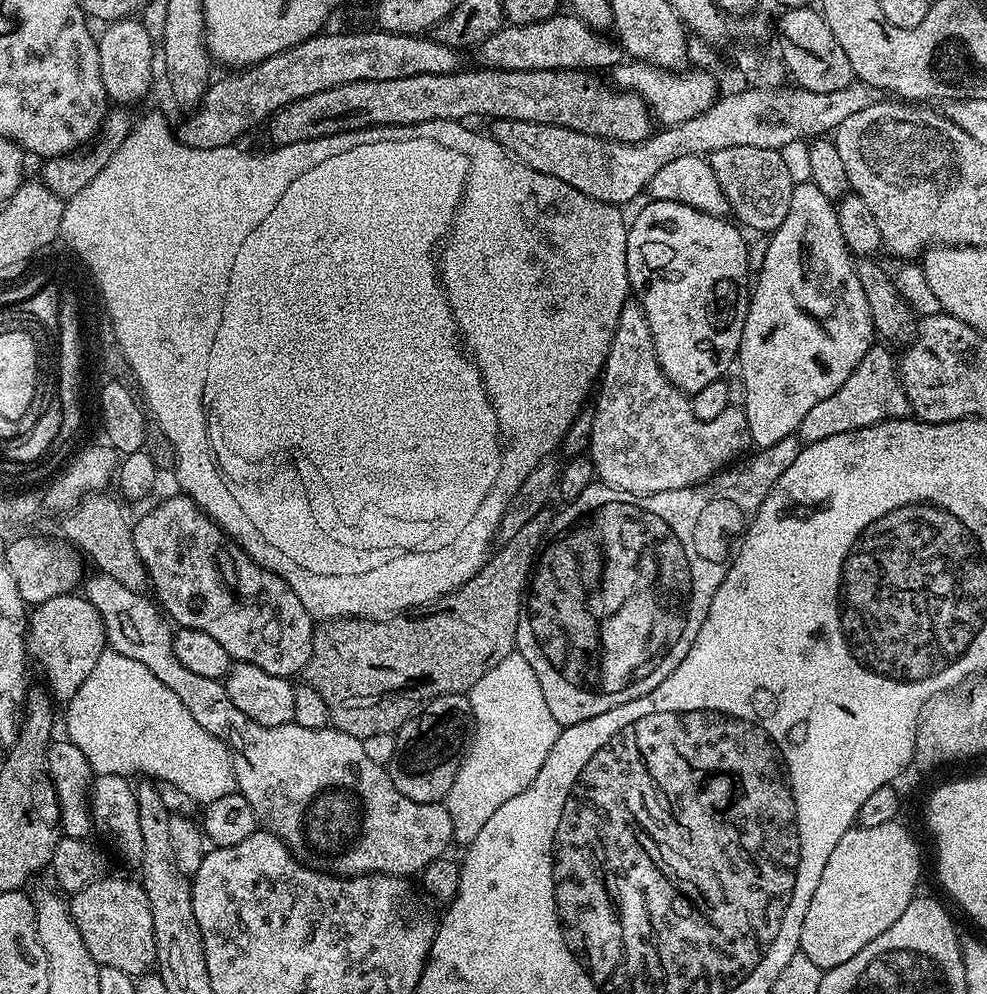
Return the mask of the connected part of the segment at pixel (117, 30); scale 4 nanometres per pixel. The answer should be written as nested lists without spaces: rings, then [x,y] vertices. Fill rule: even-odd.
[[[129,18],[109,23],[104,33],[99,33],[98,70],[104,73],[106,94],[116,106],[133,106],[154,86],[152,67],[158,60],[158,48],[139,19]]]

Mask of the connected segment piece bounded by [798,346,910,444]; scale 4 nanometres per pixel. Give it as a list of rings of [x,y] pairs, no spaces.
[[[873,346],[862,362],[854,366],[854,374],[850,374],[850,378],[846,378],[846,382],[842,382],[842,386],[830,394],[830,398],[822,398],[822,402],[818,402],[818,406],[813,406],[810,414],[802,418],[798,435],[804,444],[813,444],[822,442],[822,438],[827,436],[874,426],[884,420],[902,420],[909,412],[897,357],[894,352],[892,356],[888,348]]]

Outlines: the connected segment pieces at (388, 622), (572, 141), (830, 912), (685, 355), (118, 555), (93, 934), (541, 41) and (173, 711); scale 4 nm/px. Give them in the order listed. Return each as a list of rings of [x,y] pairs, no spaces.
[[[548,510],[534,514],[522,530],[515,532],[514,538],[503,541],[500,549],[497,547],[489,555],[470,582],[444,596],[428,610],[433,612],[400,614],[382,620],[345,616],[342,620],[317,623],[312,633],[312,656],[308,659],[306,682],[322,694],[331,727],[359,740],[370,738],[370,734],[395,733],[425,702],[449,692],[467,693],[486,670],[494,670],[502,658],[510,655],[516,646],[516,631],[534,561],[552,518],[553,513]]]
[[[859,82],[833,92],[811,92],[799,86],[791,87],[744,86],[741,92],[721,95],[710,110],[686,122],[661,127],[641,144],[623,144],[557,124],[521,120],[493,119],[490,135],[526,166],[542,174],[550,174],[550,178],[558,178],[566,182],[566,186],[574,186],[574,190],[598,202],[625,206],[639,192],[643,193],[654,174],[658,174],[662,166],[674,162],[674,158],[707,157],[713,152],[729,150],[775,152],[795,140],[835,133],[836,128],[850,118],[850,114],[858,114],[858,110],[883,104],[886,100],[881,88]]]
[[[891,820],[886,826],[853,826],[838,838],[838,846],[830,853],[826,861],[826,870],[822,870],[822,878],[818,878],[818,887],[814,890],[814,898],[810,898],[810,906],[806,910],[806,918],[802,922],[800,935],[800,951],[814,962],[815,966],[827,970],[834,966],[842,966],[842,962],[850,962],[862,946],[870,946],[878,934],[890,930],[898,918],[910,906],[917,895],[916,883],[920,880],[920,848],[916,840],[900,825]]]
[[[649,199],[647,203],[628,224],[628,282],[633,289],[640,288],[642,314],[650,326],[662,374],[674,386],[691,394],[710,382],[725,379],[730,372],[728,367],[737,363],[750,299],[750,280],[747,280],[750,244],[744,241],[745,233],[731,219],[711,216],[678,202]]]
[[[108,494],[87,495],[63,517],[63,539],[83,553],[89,561],[92,559],[96,563],[97,573],[115,578],[130,590],[144,592],[149,587],[148,572],[144,569],[142,558],[138,558],[138,550],[134,550],[133,521],[128,520],[124,513],[125,505],[115,495],[106,495]]]
[[[104,874],[99,880],[90,882],[71,897],[72,917],[90,950],[90,958],[101,968],[122,970],[139,978],[151,973],[156,964],[154,942],[154,914],[150,914],[150,902],[144,893],[143,883],[123,880],[120,876]]]
[[[557,14],[546,22],[534,22],[530,26],[508,24],[483,40],[478,45],[479,52],[479,63],[483,67],[523,72],[600,70],[596,68],[611,70],[622,60],[622,49],[611,35],[586,26],[586,22],[571,14]]]
[[[106,650],[102,658],[98,658],[98,666],[90,670],[90,678],[82,682],[78,694],[67,701],[66,708],[67,739],[81,748],[97,777],[118,775],[128,778],[132,776],[131,772],[145,772],[148,775],[145,777],[178,786],[178,790],[190,794],[193,802],[200,806],[207,806],[210,802],[237,791],[232,754],[228,745],[223,744],[214,734],[202,730],[202,726],[194,722],[194,714],[190,714],[190,710],[186,710],[186,706],[178,702],[178,694],[162,686],[162,682],[158,682],[158,678],[154,678],[154,674],[150,674],[150,670],[142,666],[142,662],[134,662],[134,658],[126,658],[122,654]]]

